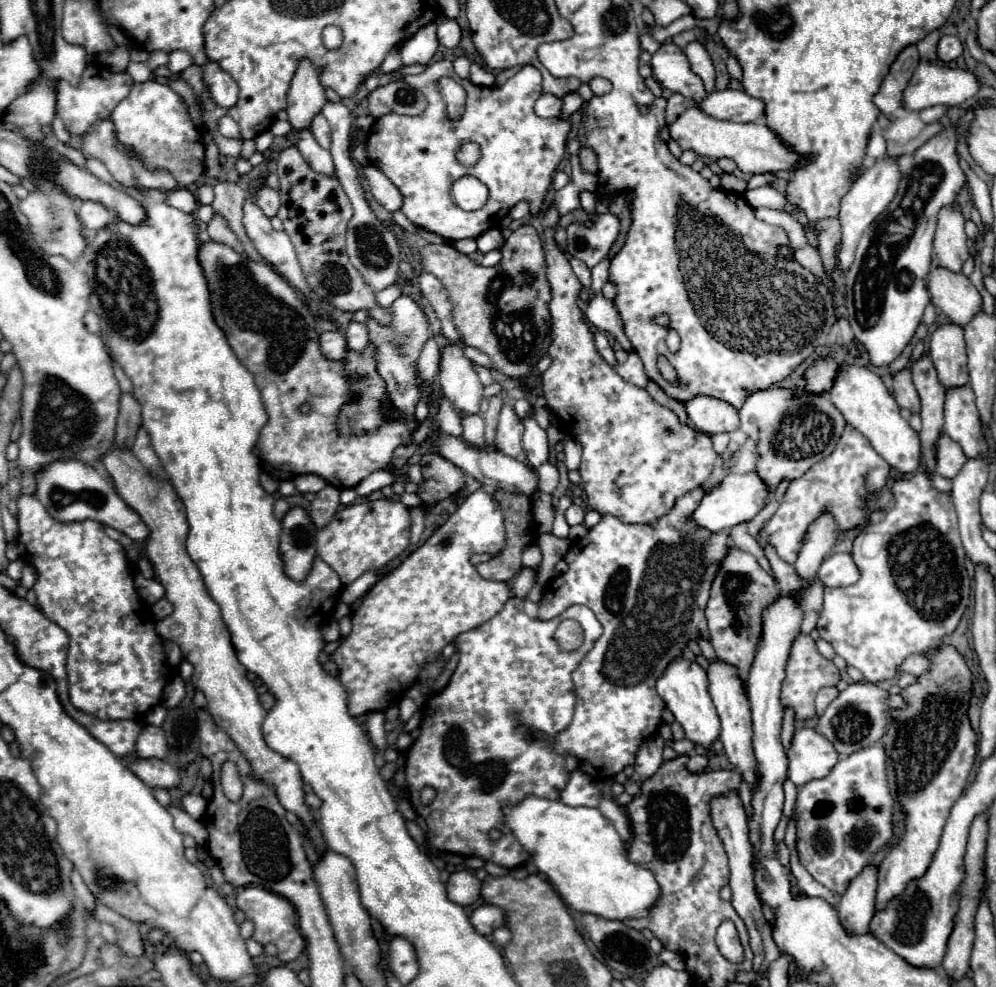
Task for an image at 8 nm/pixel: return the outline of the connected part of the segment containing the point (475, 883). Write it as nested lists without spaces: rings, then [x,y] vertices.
[[[454,871],[446,883],[448,897],[458,905],[472,905],[480,899],[480,881],[470,871]]]

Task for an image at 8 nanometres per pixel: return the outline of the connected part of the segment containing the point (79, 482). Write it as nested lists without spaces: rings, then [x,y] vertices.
[[[58,459],[42,467],[36,475],[36,499],[48,509],[48,513],[60,523],[74,523],[84,519],[94,519],[102,525],[114,527],[134,541],[144,541],[148,537],[148,527],[142,519],[118,497],[110,479],[98,473],[96,467],[86,465],[78,459]]]

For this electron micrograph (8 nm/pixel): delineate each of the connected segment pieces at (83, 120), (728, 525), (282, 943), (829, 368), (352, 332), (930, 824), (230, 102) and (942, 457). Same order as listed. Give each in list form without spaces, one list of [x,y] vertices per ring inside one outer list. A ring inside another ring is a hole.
[[[90,67],[84,71],[84,75],[80,79],[80,87],[72,85],[64,79],[58,79],[54,83],[54,89],[56,89],[56,115],[68,125],[68,131],[72,135],[82,135],[94,123],[110,117],[112,109],[130,93],[132,83],[134,81],[126,71],[122,71],[122,73],[106,71],[106,79],[104,79],[104,75],[98,69],[90,69]]]
[[[754,471],[746,473],[746,475],[728,473],[720,483],[706,489],[700,505],[692,513],[692,523],[708,529],[712,533],[720,531],[720,529],[732,529],[738,523],[750,521],[768,503],[768,499],[770,499],[770,491],[766,489],[766,485],[758,479],[758,475]]]
[[[246,887],[242,891],[236,893],[236,907],[240,911],[244,911],[246,919],[250,919],[254,923],[254,939],[262,945],[266,943],[274,943],[278,947],[278,959],[288,963],[294,961],[302,949],[304,949],[304,939],[296,927],[296,909],[292,907],[292,903],[288,903],[288,899],[270,893],[266,889],[260,887]]]
[[[822,359],[818,361],[816,365],[808,367],[804,377],[806,377],[806,391],[810,393],[822,393],[822,391],[828,391],[832,387],[832,381],[836,377],[836,371],[838,371],[838,361],[834,359]]]
[[[350,321],[348,331],[346,331],[346,339],[348,339],[348,347],[350,347],[352,351],[362,353],[364,347],[368,345],[366,325],[364,325],[364,323],[356,323],[356,321]]]
[[[942,643],[940,647],[930,649],[928,671],[922,673],[916,683],[900,691],[906,705],[890,711],[896,723],[896,741],[890,759],[894,763],[898,801],[906,821],[900,843],[888,849],[888,855],[878,869],[878,909],[900,895],[910,879],[926,873],[934,851],[938,849],[946,817],[968,783],[968,775],[978,755],[978,733],[968,719],[972,687],[974,675],[964,655],[954,645]]]
[[[236,81],[234,85],[216,85],[212,89],[208,89],[212,99],[220,105],[220,107],[234,107],[236,105],[236,99],[238,99],[238,87],[236,87]]]
[[[946,433],[940,435],[940,443],[936,443],[936,473],[954,479],[960,467],[964,465],[966,455],[962,447],[950,439]]]

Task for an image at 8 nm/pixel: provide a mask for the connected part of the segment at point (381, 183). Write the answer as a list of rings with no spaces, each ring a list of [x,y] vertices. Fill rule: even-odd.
[[[364,165],[362,167],[362,173],[364,177],[368,179],[368,185],[370,185],[370,191],[374,195],[374,199],[390,213],[398,211],[402,207],[402,195],[398,191],[398,187],[374,165]]]

